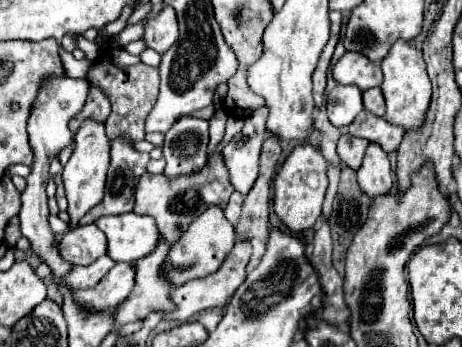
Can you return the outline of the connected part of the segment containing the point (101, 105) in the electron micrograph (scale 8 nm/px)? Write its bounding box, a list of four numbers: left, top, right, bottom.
[69,87,111,133]

